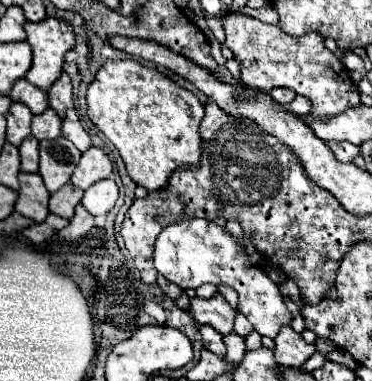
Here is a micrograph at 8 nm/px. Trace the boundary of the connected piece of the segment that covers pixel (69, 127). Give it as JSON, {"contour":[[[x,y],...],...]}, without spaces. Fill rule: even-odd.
{"contour":[[[70,109],[66,113],[66,119],[62,123],[62,135],[66,139],[70,139],[82,153],[92,145],[90,143],[90,135],[84,131],[84,127],[80,125],[80,119],[78,119],[78,113],[74,109]]]}

